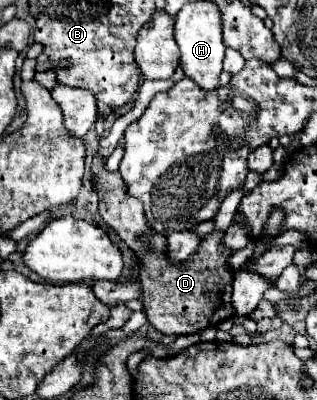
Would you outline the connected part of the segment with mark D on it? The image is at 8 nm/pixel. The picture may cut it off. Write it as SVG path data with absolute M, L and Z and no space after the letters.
M99 154L93 158L91 168L97 190L99 190L99 214L101 218L121 236L121 240L139 256L139 278L143 286L143 306L147 320L165 334L195 334L205 328L217 326L219 322L233 316L231 292L233 292L233 272L229 266L229 258L235 250L225 248L223 236L225 232L213 230L203 236L195 254L191 254L185 262L169 262L169 254L165 254L167 236L149 230L145 222L145 210L141 210L141 202L129 196L125 190L125 182L119 172L107 172Z

